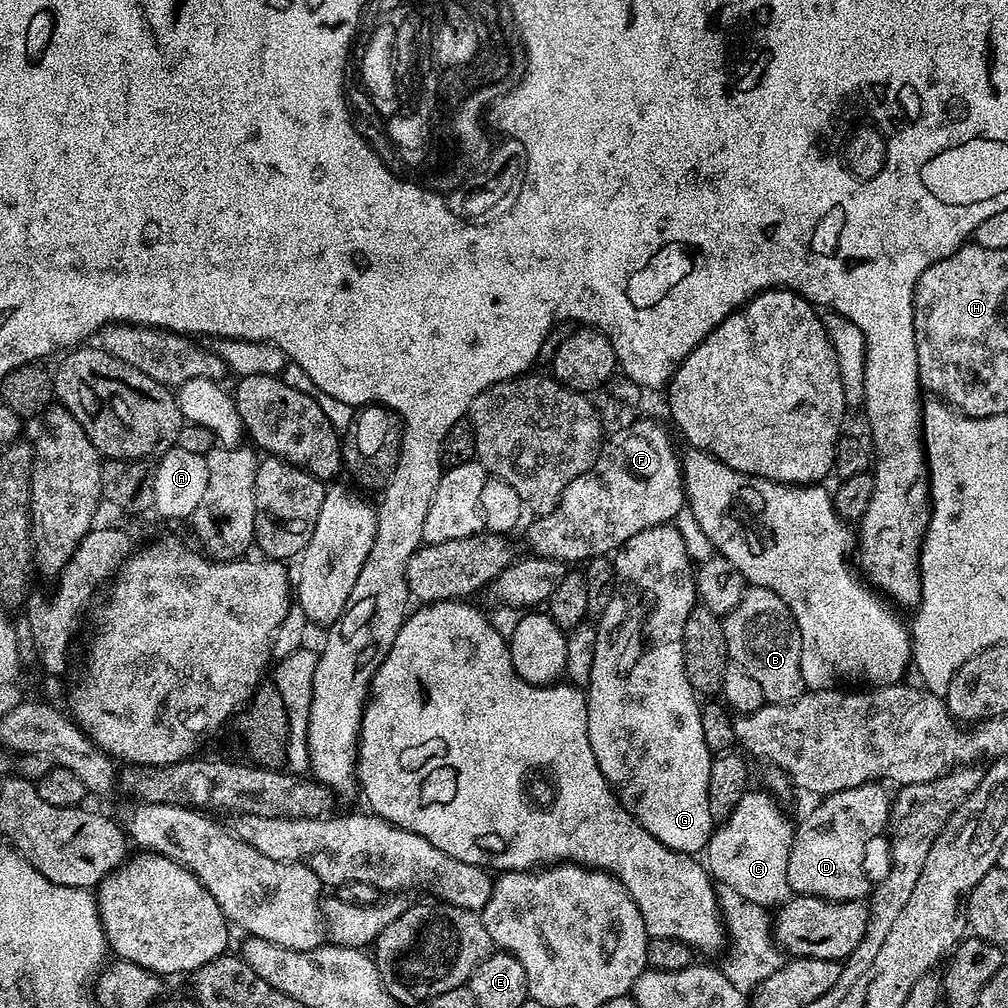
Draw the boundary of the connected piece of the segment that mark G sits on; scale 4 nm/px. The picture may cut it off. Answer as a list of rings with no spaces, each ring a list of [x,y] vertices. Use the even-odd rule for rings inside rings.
[[[671,523],[659,524],[653,528],[642,530],[634,534],[624,547],[619,549],[614,556],[615,588],[610,604],[598,618],[596,624],[596,645],[594,646],[594,670],[590,670],[590,682],[586,686],[588,697],[588,737],[590,746],[594,750],[594,758],[602,770],[608,783],[616,789],[617,795],[622,797],[623,804],[628,812],[631,812],[637,821],[654,838],[658,838],[668,849],[688,855],[701,853],[710,841],[714,831],[714,821],[710,814],[709,806],[709,778],[712,769],[714,753],[706,746],[706,738],[702,736],[702,718],[700,717],[701,701],[698,693],[692,689],[686,678],[686,666],[684,665],[684,631],[686,630],[686,618],[690,618],[690,610],[697,607],[696,574],[694,560],[688,557],[688,544],[678,529],[672,528]],[[628,789],[634,789],[630,796],[626,796]]]

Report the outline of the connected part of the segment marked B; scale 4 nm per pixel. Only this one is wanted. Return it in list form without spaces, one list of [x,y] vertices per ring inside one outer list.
[[[749,587],[742,602],[723,617],[728,659],[746,674],[752,675],[769,704],[788,704],[803,696],[806,689],[802,682],[802,634],[788,604],[768,588]]]

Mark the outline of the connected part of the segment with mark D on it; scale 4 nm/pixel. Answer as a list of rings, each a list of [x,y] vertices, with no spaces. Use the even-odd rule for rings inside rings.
[[[847,788],[834,793],[834,799],[821,799],[804,821],[795,825],[795,843],[789,856],[789,886],[802,896],[821,896],[824,900],[864,900],[870,886],[864,882],[860,859],[864,842],[878,832],[884,822],[885,800],[878,788],[855,791]]]

